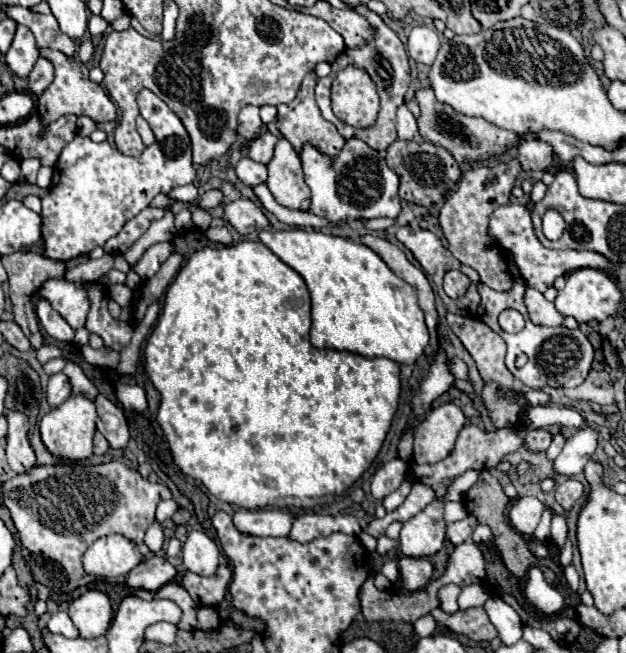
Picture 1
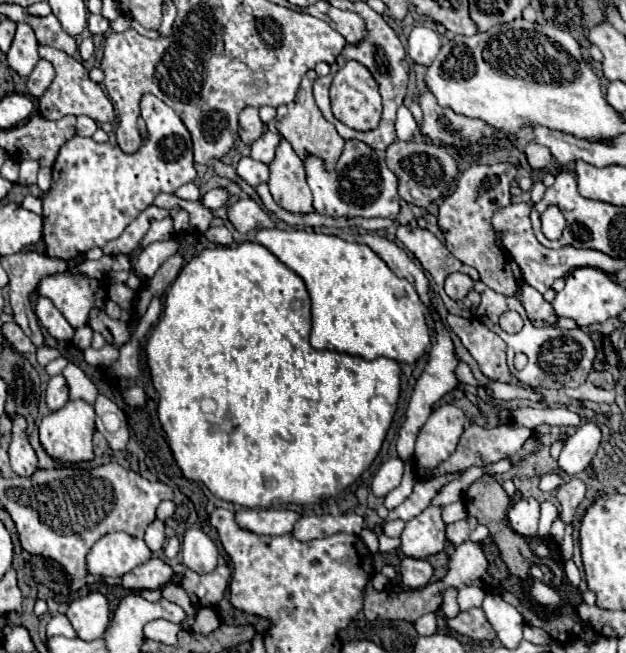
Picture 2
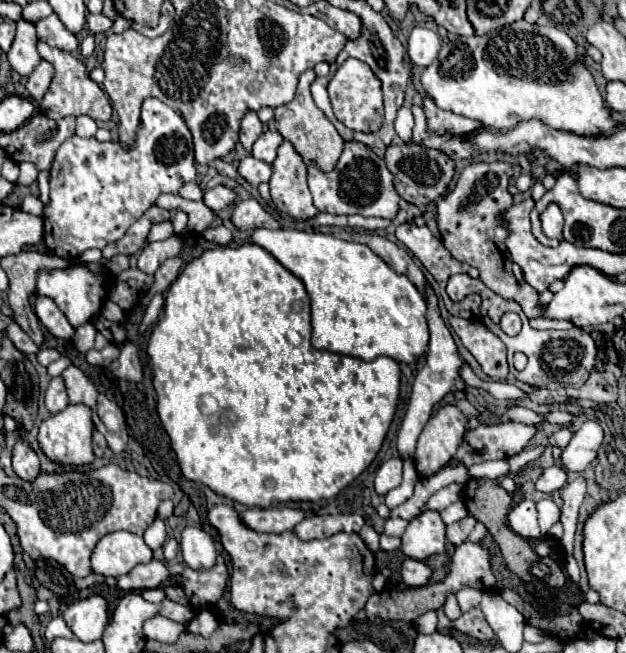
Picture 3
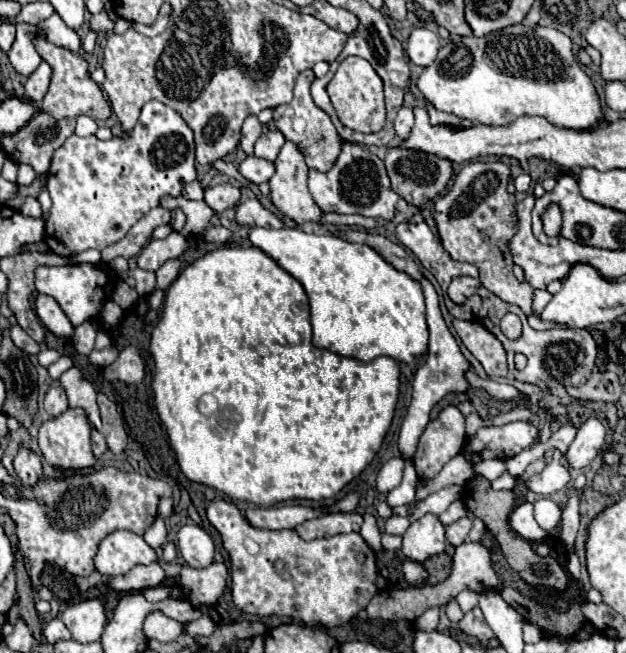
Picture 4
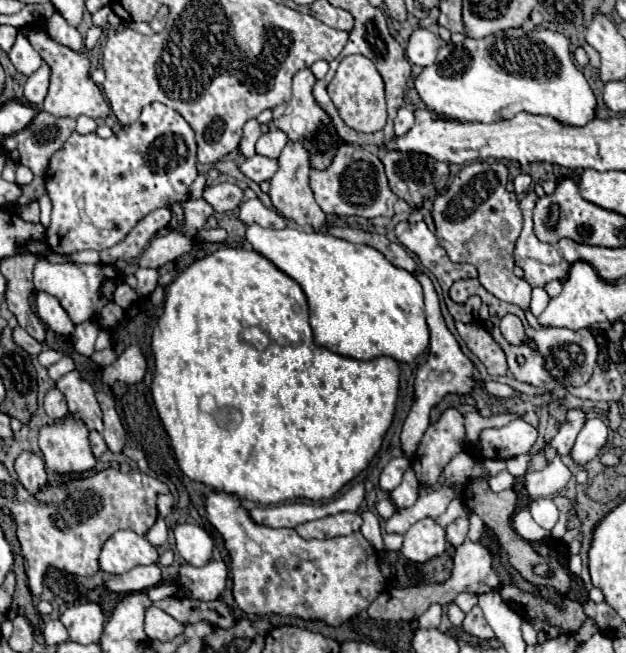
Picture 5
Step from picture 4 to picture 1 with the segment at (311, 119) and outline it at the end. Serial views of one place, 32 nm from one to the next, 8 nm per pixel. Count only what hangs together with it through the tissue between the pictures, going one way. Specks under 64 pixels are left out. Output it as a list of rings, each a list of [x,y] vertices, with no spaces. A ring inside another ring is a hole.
[[[308,72],[302,80],[302,86],[300,86],[300,92],[298,96],[290,102],[290,104],[282,104],[278,106],[278,118],[276,118],[276,126],[278,130],[284,134],[284,138],[294,146],[294,150],[300,152],[300,148],[306,144],[306,142],[312,142],[320,152],[328,154],[328,156],[336,156],[342,146],[344,146],[344,138],[338,134],[336,126],[328,120],[322,118],[320,114],[320,108],[316,106],[314,102],[314,86],[318,82],[318,76],[314,72]]]

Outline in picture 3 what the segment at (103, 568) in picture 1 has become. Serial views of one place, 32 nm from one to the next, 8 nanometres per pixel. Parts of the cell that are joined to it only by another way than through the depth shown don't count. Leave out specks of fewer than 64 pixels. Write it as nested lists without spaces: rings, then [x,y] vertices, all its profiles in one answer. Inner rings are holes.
[[[112,532],[104,536],[92,550],[90,564],[94,574],[102,576],[122,576],[134,566],[150,562],[154,558],[146,542],[130,532]]]

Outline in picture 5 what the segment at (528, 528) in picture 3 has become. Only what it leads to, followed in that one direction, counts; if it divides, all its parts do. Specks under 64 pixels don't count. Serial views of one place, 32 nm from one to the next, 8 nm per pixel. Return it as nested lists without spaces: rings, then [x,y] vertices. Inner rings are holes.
[[[530,506],[520,508],[520,510],[514,512],[514,516],[512,516],[512,528],[514,528],[524,540],[528,540],[528,542],[542,542],[542,540],[548,536],[548,532],[534,522],[534,518],[532,518],[532,514],[530,514]]]

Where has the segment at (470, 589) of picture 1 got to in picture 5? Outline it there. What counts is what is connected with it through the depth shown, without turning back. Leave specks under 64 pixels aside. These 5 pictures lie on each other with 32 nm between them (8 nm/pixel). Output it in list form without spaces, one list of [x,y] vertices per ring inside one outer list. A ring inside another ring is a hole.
[[[462,592],[460,596],[456,596],[454,600],[462,612],[470,612],[476,604],[478,604],[478,596],[476,594],[470,594],[470,592]]]

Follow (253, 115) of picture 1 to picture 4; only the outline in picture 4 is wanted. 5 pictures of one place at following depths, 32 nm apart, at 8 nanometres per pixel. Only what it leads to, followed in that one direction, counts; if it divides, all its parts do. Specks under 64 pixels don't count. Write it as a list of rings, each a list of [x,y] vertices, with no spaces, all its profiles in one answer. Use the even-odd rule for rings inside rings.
[[[248,116],[244,120],[244,126],[242,126],[242,136],[240,136],[240,146],[242,150],[252,156],[252,148],[254,148],[254,142],[260,138],[262,134],[262,124],[256,116]]]

